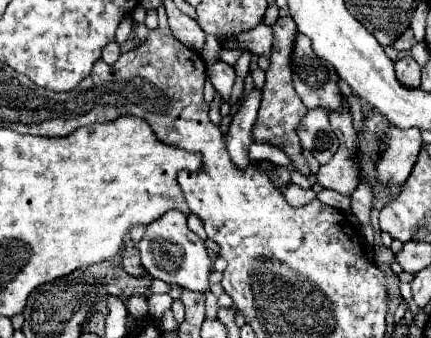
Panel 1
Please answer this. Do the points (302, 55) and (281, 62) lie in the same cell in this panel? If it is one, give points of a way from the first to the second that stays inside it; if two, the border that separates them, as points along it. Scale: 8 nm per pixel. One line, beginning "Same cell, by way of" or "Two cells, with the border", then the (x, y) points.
Two cells, with the border (298, 33), (295, 40), (295, 49), (293, 50), (292, 55), (293, 82), (297, 94), (301, 97), (303, 104), (305, 104), (305, 106), (308, 109)

